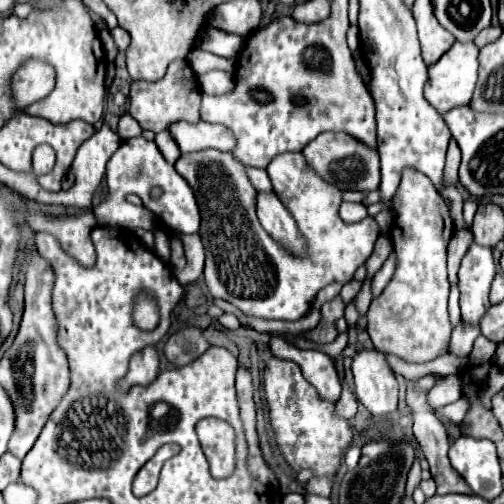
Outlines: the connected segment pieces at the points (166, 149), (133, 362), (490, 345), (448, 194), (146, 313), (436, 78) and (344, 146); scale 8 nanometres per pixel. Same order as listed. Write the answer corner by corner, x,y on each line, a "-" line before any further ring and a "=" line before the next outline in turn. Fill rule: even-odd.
168,131
158,133
154,141
156,141
156,145
158,145
158,149
162,151
162,155
164,155
164,159
166,159
166,161
174,163
174,161
180,157
180,149
178,149
176,141
172,141
172,135
170,135
=
154,345
144,347
142,351
134,353
130,359
130,371
128,371
128,379
130,383
138,383
138,385
148,385
152,379
156,379
160,369
160,357
=
482,334
474,342
469,359
472,363
480,365
491,360
497,349
497,344
490,341
=
450,187
450,189
440,189
440,195
442,195
442,199
446,201
446,205
450,209
454,225
458,229
468,229
468,225
462,219
462,195
460,195
460,191
456,187
=
140,293
136,298
136,309
134,309
134,321
140,329
150,331
154,329
159,322
159,310
157,304
154,303
154,298
145,293
=
456,41
434,65
428,67
428,83
424,87
424,97
436,107
438,113
448,113
448,109
468,105
478,79
478,47
474,43
=
322,133
314,141
310,141
302,153
304,153
308,165
322,179
326,179
332,185
338,185
342,191
374,191
374,189
380,187
380,159
378,159
378,151
376,149
368,149
362,141
356,141
356,137
352,137
348,133

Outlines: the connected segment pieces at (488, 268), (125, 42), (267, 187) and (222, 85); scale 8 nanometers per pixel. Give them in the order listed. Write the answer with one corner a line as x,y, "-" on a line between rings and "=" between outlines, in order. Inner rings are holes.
472,243
472,247
464,255
458,269
460,307
466,323
478,325
480,317
490,307
488,291
490,291
494,273
496,273
496,267
494,267
492,251
488,247
480,247
=
116,27
116,29
112,29
112,37
114,37
118,49
120,51
126,51
128,45
130,45
130,35
128,32
122,29
122,27
=
248,167
248,177
252,181
252,185
256,187
256,191
272,191
272,183
270,183
270,177
264,169
254,169
254,167
=
210,71
206,75
200,75
200,85
204,93
212,93
212,95
230,93
234,85
234,77
224,71

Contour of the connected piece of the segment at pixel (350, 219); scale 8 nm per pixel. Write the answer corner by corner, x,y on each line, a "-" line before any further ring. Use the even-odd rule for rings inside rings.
342,203
340,205
340,217
346,221
346,223
358,223
362,221
364,217
368,217
368,211
362,203

